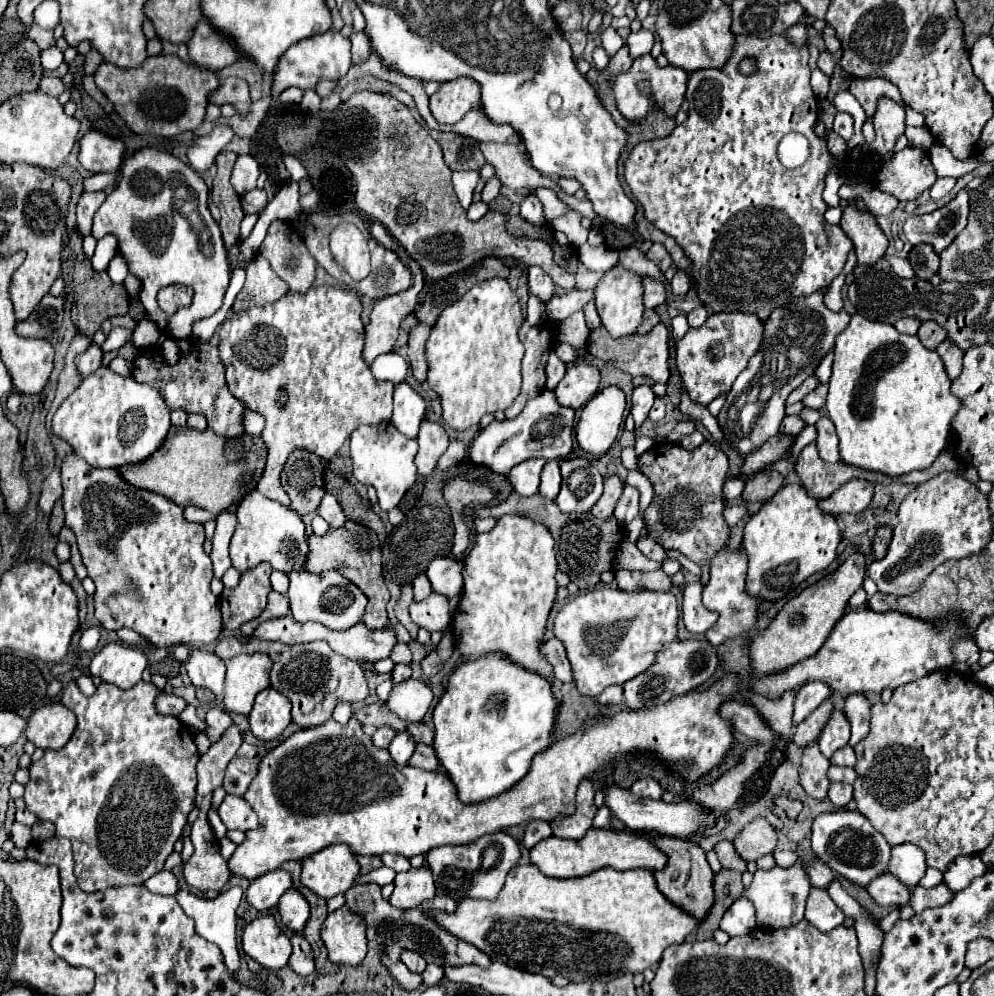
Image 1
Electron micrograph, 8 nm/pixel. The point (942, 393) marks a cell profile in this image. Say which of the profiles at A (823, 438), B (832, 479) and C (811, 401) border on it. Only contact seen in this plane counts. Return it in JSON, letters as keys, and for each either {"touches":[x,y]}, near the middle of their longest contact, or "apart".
{"A":{"touches":[836,434]},"B":{"touches":[867,470]},"C":{"touches":[827,395]}}

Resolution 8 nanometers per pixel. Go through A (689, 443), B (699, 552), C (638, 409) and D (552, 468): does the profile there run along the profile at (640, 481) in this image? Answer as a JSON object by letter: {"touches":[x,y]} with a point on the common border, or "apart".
{"A":"apart","B":{"touches":[653,489]},"C":"apart","D":"apart"}

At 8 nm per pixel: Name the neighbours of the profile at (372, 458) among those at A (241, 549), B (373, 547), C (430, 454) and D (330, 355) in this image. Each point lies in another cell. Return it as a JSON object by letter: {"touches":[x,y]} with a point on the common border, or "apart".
{"A":"apart","B":"apart","C":{"touches":[415,456]},"D":{"touches":[368,424]}}

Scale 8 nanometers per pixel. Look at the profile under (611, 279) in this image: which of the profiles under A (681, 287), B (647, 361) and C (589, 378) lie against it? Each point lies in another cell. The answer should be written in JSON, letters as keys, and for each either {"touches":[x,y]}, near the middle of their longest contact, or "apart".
{"A":"apart","B":{"touches":[612,335]},"C":"apart"}

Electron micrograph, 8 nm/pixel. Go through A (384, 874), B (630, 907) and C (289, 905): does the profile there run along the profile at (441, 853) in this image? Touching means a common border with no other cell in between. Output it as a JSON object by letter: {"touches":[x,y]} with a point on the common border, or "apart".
{"A":"apart","B":{"touches":[496,895]},"C":"apart"}

